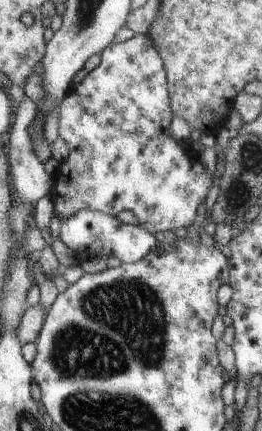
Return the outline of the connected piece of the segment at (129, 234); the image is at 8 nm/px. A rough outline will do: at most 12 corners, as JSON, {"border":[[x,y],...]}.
{"border":[[95,210],[61,218],[58,238],[81,260],[143,258],[141,226]]}

